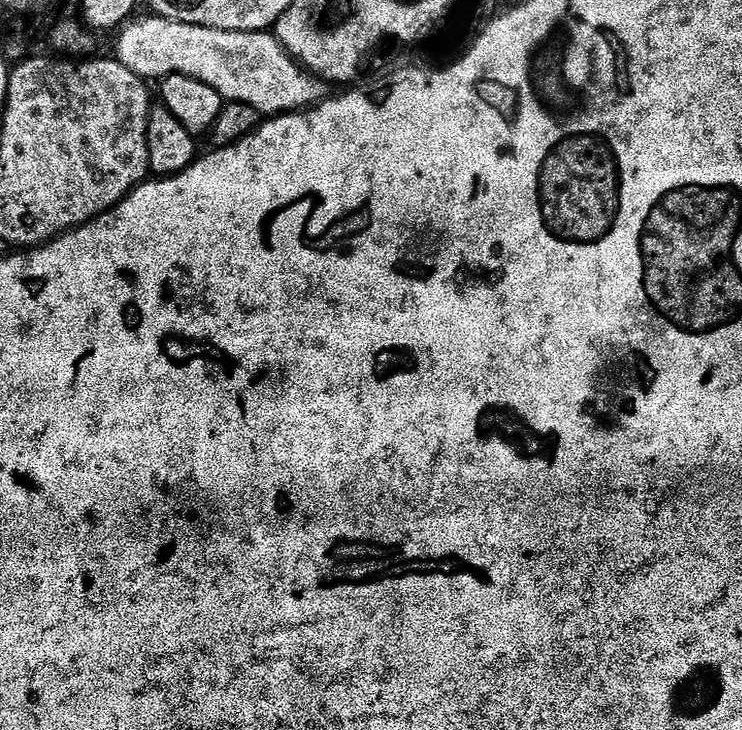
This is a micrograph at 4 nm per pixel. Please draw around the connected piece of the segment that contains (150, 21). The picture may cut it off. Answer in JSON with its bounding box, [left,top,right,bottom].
[114,14,325,118]

